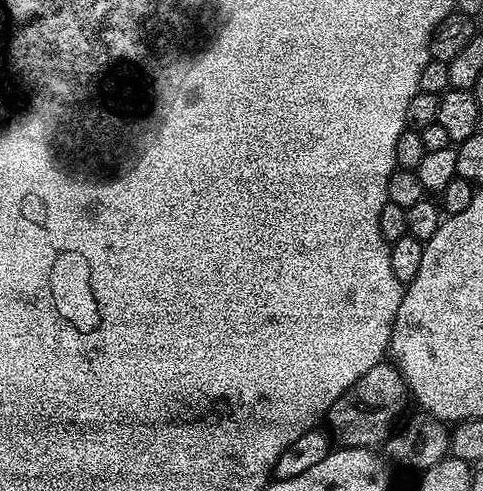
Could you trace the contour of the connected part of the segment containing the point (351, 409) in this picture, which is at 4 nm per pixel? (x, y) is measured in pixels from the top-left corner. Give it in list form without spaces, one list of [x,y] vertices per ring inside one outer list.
[[[384,359],[376,367],[364,371],[353,389],[344,391],[344,395],[340,395],[340,399],[330,405],[329,432],[339,446],[347,449],[374,449],[394,433],[400,421],[398,416],[405,411],[406,401],[410,400],[410,391],[406,388],[406,381],[398,366]]]

